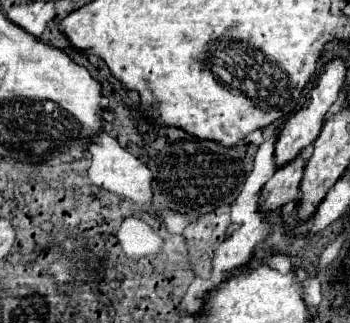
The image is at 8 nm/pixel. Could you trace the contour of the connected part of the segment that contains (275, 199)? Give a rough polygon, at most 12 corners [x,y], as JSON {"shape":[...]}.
{"shape":[[304,162],[278,168],[260,192],[260,212],[298,200]]}

